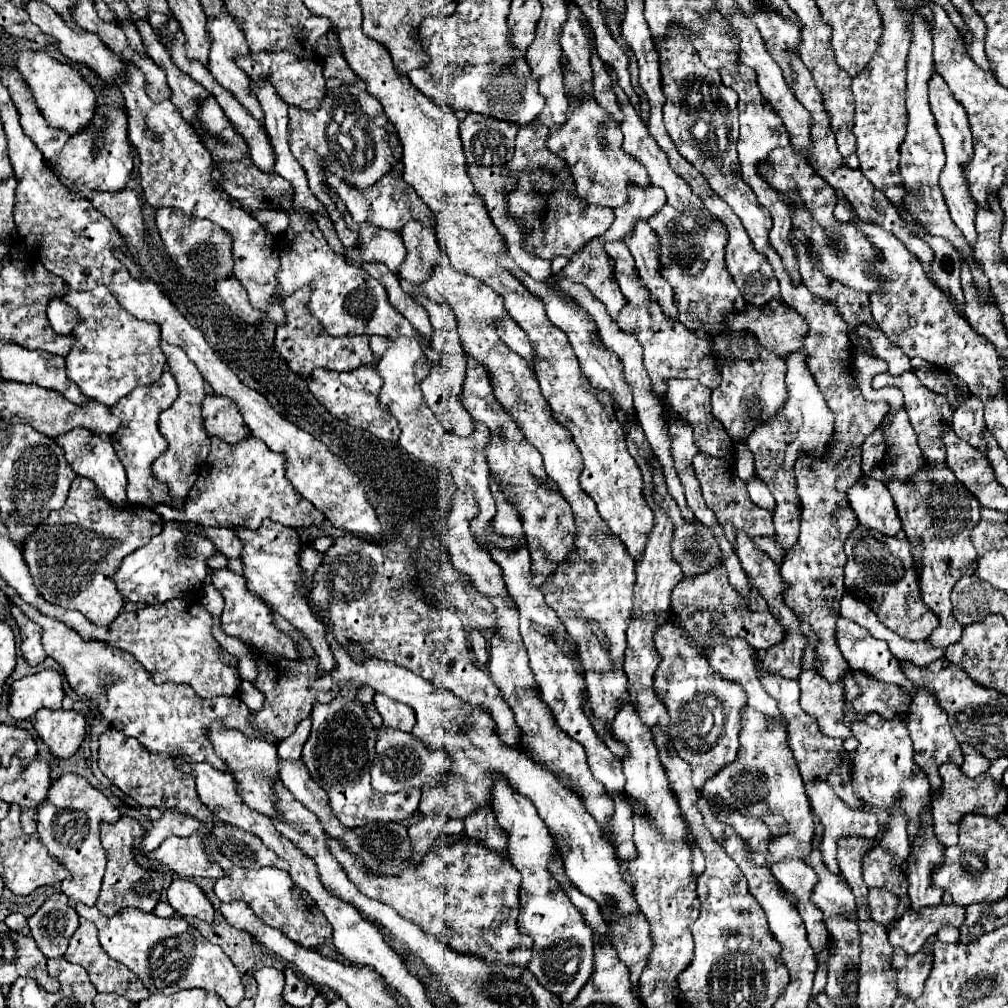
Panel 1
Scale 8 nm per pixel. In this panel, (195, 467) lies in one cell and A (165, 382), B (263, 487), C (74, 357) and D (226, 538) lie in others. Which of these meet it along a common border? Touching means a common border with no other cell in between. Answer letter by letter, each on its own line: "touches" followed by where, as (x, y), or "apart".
A: touches (164, 438)
B: touches (208, 454)
C: touches (162, 353)
D: apart

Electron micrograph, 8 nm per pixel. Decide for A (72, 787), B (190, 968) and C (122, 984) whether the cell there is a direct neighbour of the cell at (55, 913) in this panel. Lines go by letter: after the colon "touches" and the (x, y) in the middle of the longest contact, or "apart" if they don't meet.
A: touches (67, 898)
B: touches (77, 913)
C: touches (71, 937)

